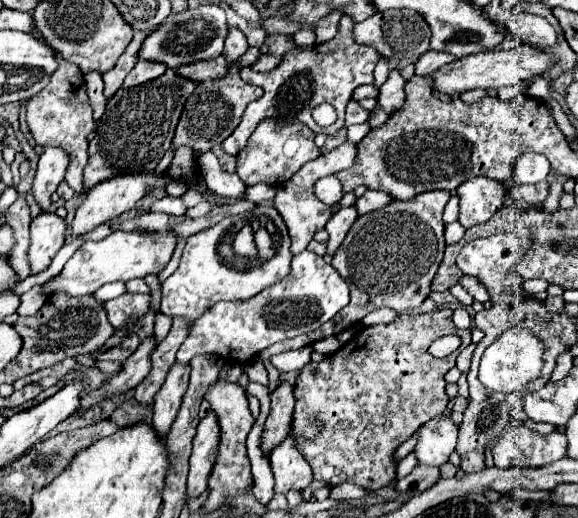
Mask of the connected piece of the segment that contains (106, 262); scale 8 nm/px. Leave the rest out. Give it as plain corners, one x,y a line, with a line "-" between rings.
113,232
107,238
99,242
85,242
77,252
69,258
65,268
51,280
47,280
41,286
41,292
45,296
53,294
69,294
69,296
81,296
81,294
93,294
99,286
107,282
127,282
131,278
145,278
147,274
159,274
171,254
175,250
175,234
173,232

